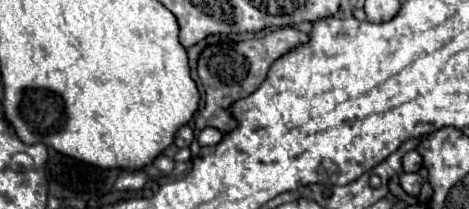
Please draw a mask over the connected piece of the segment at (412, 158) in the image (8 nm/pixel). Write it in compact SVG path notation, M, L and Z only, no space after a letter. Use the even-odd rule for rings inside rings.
M409 152L403 158L403 170L405 172L417 172L421 166L423 166L423 158L421 158L419 152Z

